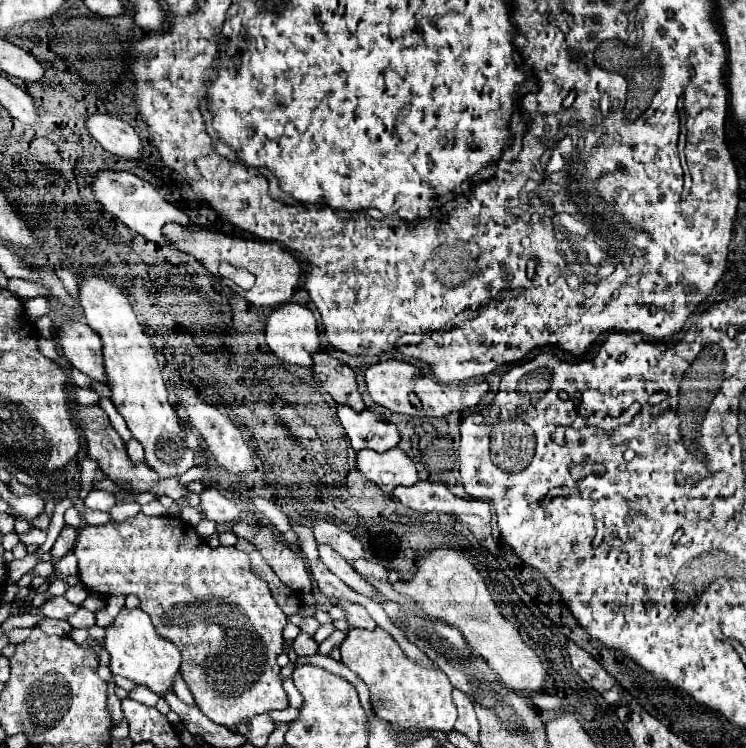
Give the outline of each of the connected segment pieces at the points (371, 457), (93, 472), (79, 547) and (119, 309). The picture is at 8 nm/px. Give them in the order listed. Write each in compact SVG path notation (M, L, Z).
M398 447L386 453L362 449L356 463L364 477L376 483L384 493L392 493L398 485L414 485L418 481L418 471L412 459Z
M88 456L81 463L81 487L78 497L82 500L86 498L92 488L92 484L97 476L99 467L95 461Z
M144 513L122 523L84 525L74 547L78 557L78 579L98 595L138 595L140 609L154 621L156 633L172 641L182 653L182 669L196 705L220 725L236 729L246 717L288 707L276 657L284 651L282 629L288 617L278 609L266 581L250 571L250 559L236 547L208 547L192 525L174 517L148 517Z
M82 273L80 277L80 303L84 309L84 319L102 339L104 369L108 387L112 391L112 403L126 419L134 439L142 443L146 463L158 471L160 477L184 475L190 467L194 467L194 451L186 445L186 429L168 399L168 389L162 381L160 365L154 365L154 347L148 345L148 339L134 339L130 301L120 297L118 287L110 285L102 277L88 273Z

